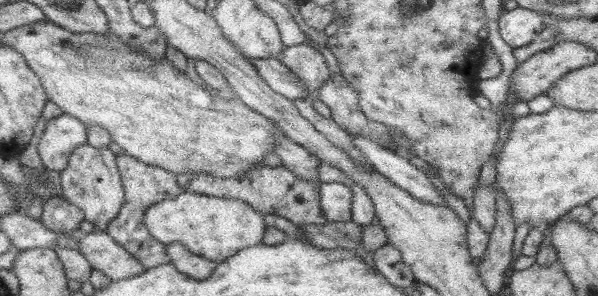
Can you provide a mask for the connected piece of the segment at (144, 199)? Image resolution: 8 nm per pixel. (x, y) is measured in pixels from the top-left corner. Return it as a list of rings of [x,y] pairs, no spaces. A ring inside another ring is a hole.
[[[126,152],[116,155],[115,159],[126,196],[118,214],[107,224],[106,233],[134,258],[137,258],[145,269],[166,264],[169,262],[165,251],[166,244],[154,239],[152,234],[148,233],[143,216],[149,206],[167,198],[176,198],[183,192],[182,187],[176,181],[177,174],[168,172],[159,166],[144,164]]]

